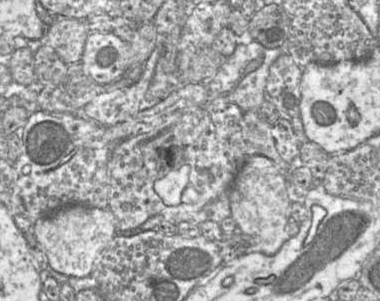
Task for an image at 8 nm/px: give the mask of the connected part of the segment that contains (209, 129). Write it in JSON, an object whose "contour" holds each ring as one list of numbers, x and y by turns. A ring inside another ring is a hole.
{"contour":[[188,107,175,111,151,131,121,141,112,151,108,163,108,209,114,217,116,229,134,230,149,218,162,214,165,205,207,202,231,188,243,161,253,155,262,155,272,160,290,188,290,201,302,200,303,196,292,192,292,174,295,168,278,153,272,127,262,119,259,110,249,110,243,113,241,137,236,138,236,141,228,141,218,134,210,113,204,107]]}

